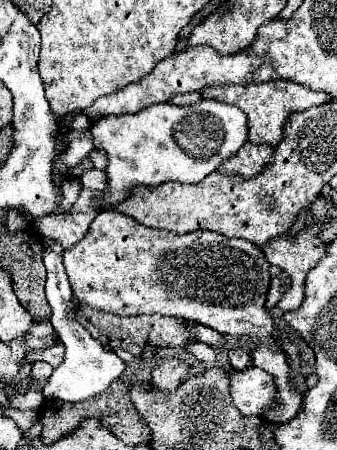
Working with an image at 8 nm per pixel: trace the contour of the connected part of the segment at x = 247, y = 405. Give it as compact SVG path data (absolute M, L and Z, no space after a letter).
M251 365L231 375L231 397L243 415L261 415L275 407L277 385L269 373Z

